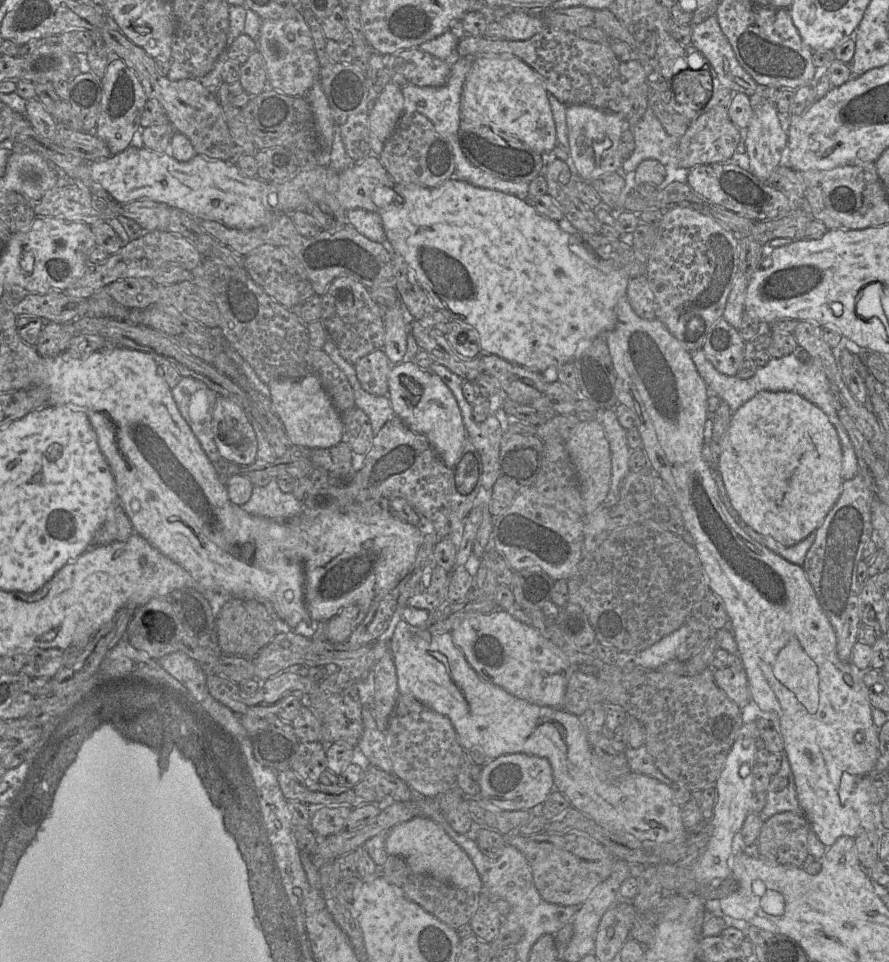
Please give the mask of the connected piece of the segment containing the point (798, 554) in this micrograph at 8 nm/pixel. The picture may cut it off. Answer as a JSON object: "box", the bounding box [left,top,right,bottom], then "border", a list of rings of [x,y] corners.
{"box":[731,509,815,566],"border":[[[731,509],[731,511],[735,514],[735,516],[741,520],[743,526],[744,526],[744,530],[746,531],[746,533],[753,538],[754,540],[756,540],[757,542],[759,542],[760,544],[764,545],[765,547],[767,547],[768,549],[770,549],[771,551],[775,552],[776,554],[778,554],[779,556],[783,557],[784,559],[786,559],[787,561],[789,561],[790,563],[802,566],[804,561],[805,561],[805,557],[809,551],[809,549],[811,548],[814,540],[815,540],[815,533],[810,534],[808,537],[806,537],[804,540],[802,540],[801,542],[793,545],[793,546],[783,546],[782,544],[780,544],[779,542],[777,542],[776,540],[774,540],[772,537],[770,536],[766,536],[763,534],[758,533],[757,531],[755,531],[753,528],[751,528],[749,525],[747,525],[739,516],[739,514],[737,513],[737,511],[735,509]]]}

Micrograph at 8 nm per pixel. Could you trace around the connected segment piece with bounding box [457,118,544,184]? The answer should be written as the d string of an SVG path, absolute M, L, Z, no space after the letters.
M461 118L457 137L461 150L470 163L488 174L529 184L543 173L544 164L540 153L495 126L475 125Z

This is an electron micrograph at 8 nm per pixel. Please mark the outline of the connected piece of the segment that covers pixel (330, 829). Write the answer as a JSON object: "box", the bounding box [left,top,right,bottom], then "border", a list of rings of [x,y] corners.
{"box":[310,806,351,838],"border":[[[345,806],[315,807],[311,816],[310,828],[318,838],[344,831],[351,809]]]}

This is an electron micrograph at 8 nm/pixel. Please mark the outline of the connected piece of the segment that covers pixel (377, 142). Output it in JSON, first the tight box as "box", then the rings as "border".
{"box":[369,82,404,157],"border":[[[389,82],[369,112],[370,147],[372,155],[379,157],[384,145],[404,112],[401,87]]]}

